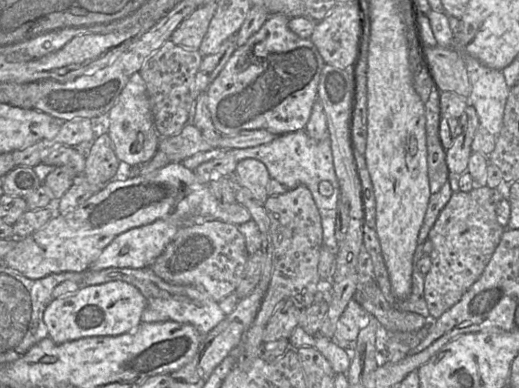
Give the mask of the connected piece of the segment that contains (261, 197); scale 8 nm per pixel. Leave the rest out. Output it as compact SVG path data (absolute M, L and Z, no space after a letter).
M244 159L237 162L236 181L245 188L251 197L264 204L269 197L266 186L271 180L266 166L256 159Z

